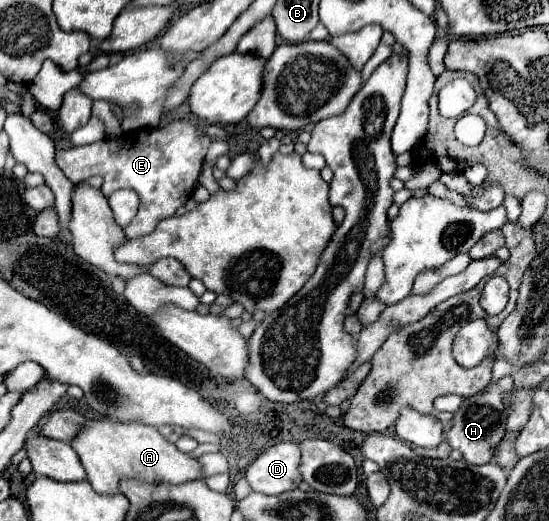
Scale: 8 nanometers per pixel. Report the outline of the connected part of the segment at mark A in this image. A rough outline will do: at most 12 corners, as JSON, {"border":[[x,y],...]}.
{"border":[[88,421],[72,439],[98,493],[180,485],[202,465],[156,427]]}

